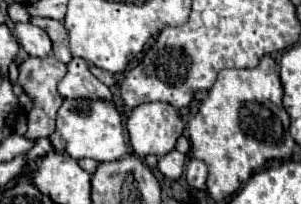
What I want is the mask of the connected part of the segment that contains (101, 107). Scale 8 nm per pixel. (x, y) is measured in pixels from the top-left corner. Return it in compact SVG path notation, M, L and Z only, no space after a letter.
M64 100L58 110L56 130L50 134L50 142L56 152L66 152L74 160L92 158L96 162L112 162L126 154L122 118L112 102L102 100Z

